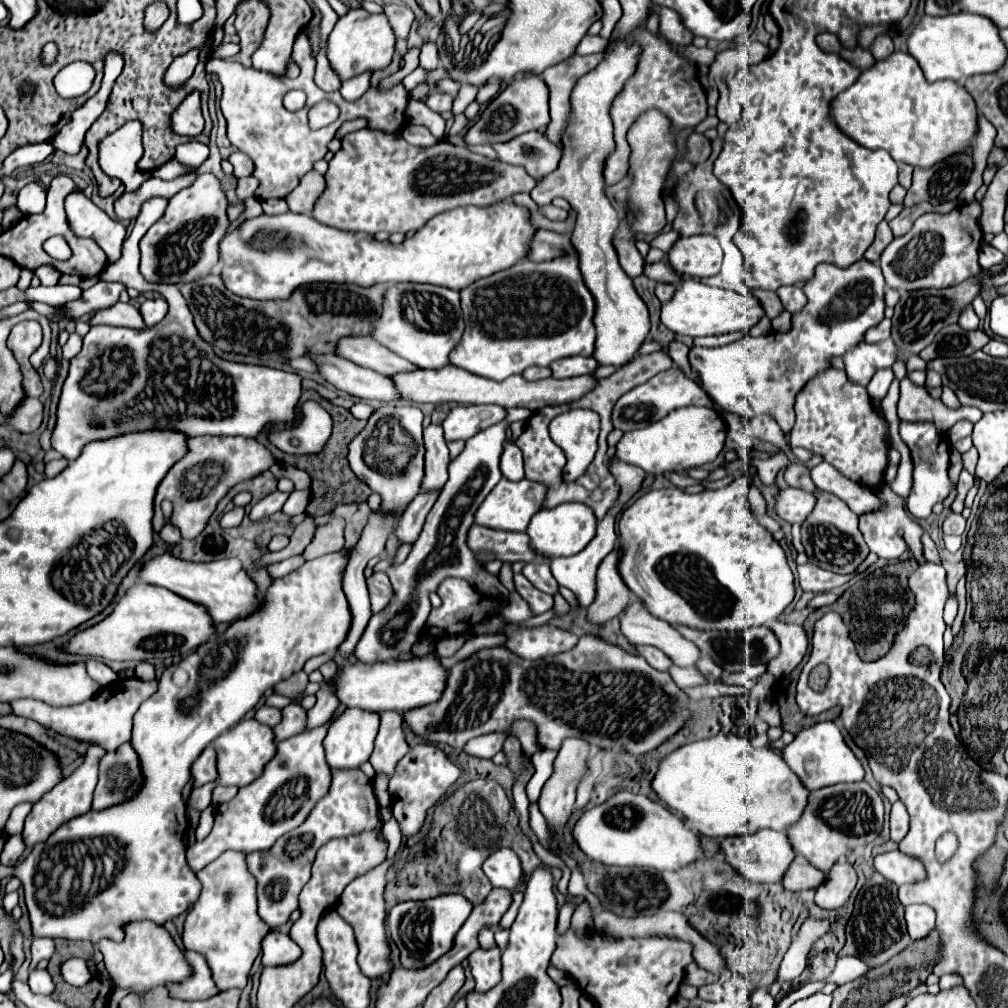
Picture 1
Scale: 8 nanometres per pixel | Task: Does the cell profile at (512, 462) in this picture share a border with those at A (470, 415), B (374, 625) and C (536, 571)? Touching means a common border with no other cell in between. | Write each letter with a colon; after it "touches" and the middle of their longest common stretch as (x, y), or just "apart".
A: apart
B: touches (499, 460)
C: apart

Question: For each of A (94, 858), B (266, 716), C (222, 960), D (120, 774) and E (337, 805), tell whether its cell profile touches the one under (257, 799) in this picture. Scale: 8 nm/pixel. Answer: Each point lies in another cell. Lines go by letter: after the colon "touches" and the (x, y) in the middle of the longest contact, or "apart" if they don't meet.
A: touches (187, 861)
B: apart
C: touches (220, 855)
D: apart
E: touches (301, 822)

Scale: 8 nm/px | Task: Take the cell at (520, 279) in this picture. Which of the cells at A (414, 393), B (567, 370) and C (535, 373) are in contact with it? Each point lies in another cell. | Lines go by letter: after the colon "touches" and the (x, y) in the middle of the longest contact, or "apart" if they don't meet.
A: touches (481, 375)
B: touches (570, 355)
C: touches (534, 365)

